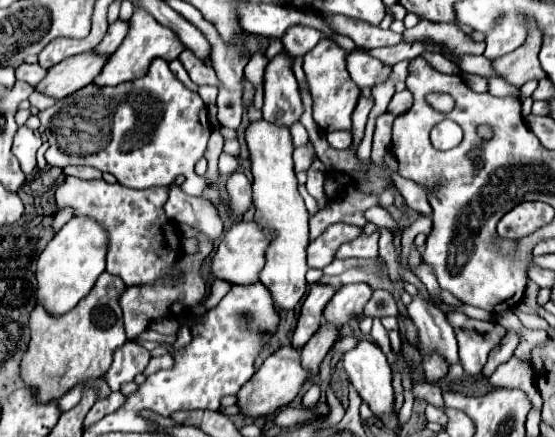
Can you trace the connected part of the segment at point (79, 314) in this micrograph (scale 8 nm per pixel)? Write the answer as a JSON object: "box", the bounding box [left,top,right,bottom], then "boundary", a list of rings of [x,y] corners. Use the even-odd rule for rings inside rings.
{"box":[21,273,127,401],"boundary":[[[109,273],[99,275],[99,283],[79,301],[79,307],[67,311],[67,315],[47,315],[43,305],[37,305],[29,317],[31,343],[21,361],[21,377],[25,385],[37,389],[41,401],[59,399],[73,385],[89,377],[101,377],[111,365],[113,351],[127,341],[123,327],[123,311],[119,307],[119,295],[123,295],[125,283]]]}

